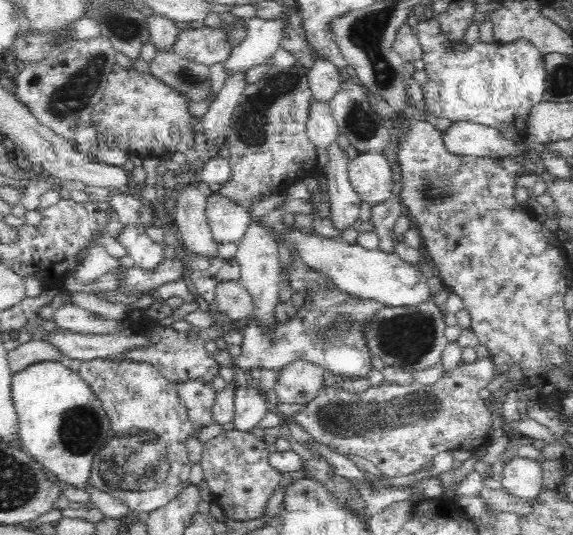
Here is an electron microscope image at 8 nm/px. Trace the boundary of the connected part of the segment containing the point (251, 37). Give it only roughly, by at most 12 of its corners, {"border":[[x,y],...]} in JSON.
{"border":[[243,20],[245,39],[224,61],[225,74],[263,64],[279,49],[282,21]]}

